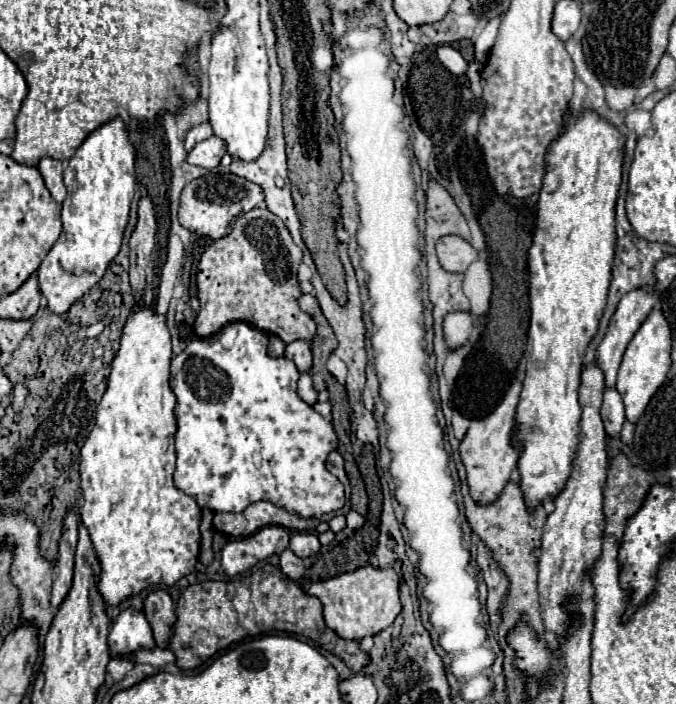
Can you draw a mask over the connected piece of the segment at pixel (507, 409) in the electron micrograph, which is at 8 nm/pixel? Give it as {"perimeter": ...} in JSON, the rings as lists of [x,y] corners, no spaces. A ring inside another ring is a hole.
{"perimeter":[[[516,376],[514,382],[510,384],[508,392],[504,394],[502,402],[496,406],[496,410],[484,418],[472,420],[464,440],[460,442],[460,456],[462,456],[462,462],[468,472],[470,494],[478,502],[492,502],[492,498],[496,498],[496,494],[500,494],[500,490],[504,488],[504,484],[510,478],[512,468],[516,466],[516,462],[522,454],[522,446],[512,442],[514,432],[516,432],[516,404],[518,404],[520,390],[522,390],[522,380],[520,380],[520,376]]]}

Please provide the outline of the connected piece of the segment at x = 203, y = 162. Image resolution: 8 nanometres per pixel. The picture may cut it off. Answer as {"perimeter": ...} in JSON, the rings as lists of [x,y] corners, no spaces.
{"perimeter":[[[212,136],[212,138],[208,138],[208,140],[198,142],[198,144],[188,152],[186,162],[194,164],[194,166],[208,168],[208,170],[214,170],[214,168],[218,168],[222,156],[224,156],[224,142],[220,142],[220,138],[216,138],[216,136]]]}

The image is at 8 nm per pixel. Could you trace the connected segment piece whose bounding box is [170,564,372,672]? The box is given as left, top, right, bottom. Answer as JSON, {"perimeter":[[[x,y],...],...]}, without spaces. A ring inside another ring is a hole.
{"perimeter":[[[266,564],[244,578],[240,576],[228,582],[202,582],[188,586],[176,604],[176,616],[178,620],[170,638],[170,650],[176,654],[176,664],[182,670],[194,670],[226,646],[248,636],[268,634],[270,630],[302,634],[342,658],[354,672],[360,672],[372,662],[370,654],[362,652],[356,640],[344,640],[326,626],[318,598],[306,594],[300,582],[284,576],[282,570],[272,564]]]}

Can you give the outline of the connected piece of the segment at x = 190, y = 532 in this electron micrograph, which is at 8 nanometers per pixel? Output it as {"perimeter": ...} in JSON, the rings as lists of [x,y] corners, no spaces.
{"perimeter":[[[134,306],[134,312],[128,316],[126,326],[122,330],[122,344],[120,350],[112,362],[112,372],[108,378],[108,388],[96,408],[96,424],[88,436],[88,440],[82,446],[82,462],[80,462],[80,478],[82,478],[82,496],[84,502],[80,504],[80,522],[86,526],[90,532],[90,540],[94,546],[94,552],[100,562],[100,576],[98,576],[98,592],[106,606],[118,606],[120,602],[128,600],[132,594],[140,594],[152,584],[162,584],[162,586],[172,586],[186,574],[190,574],[198,562],[198,552],[200,552],[200,506],[196,500],[182,490],[178,490],[172,482],[174,470],[176,470],[176,448],[174,448],[174,434],[176,434],[176,396],[170,388],[170,363],[172,359],[171,335],[166,328],[166,318],[158,316],[152,308],[148,306]]]}

